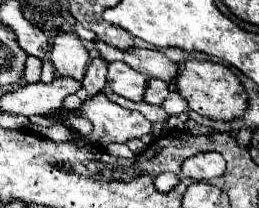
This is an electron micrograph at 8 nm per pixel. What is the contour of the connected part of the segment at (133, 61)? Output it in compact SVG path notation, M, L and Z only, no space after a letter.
M95 39L95 45L105 61L123 61L131 69L143 73L145 77L157 77L163 81L173 81L177 65L169 61L161 51L157 49L141 49L141 47L131 47L131 49L117 49L111 47L99 39Z

